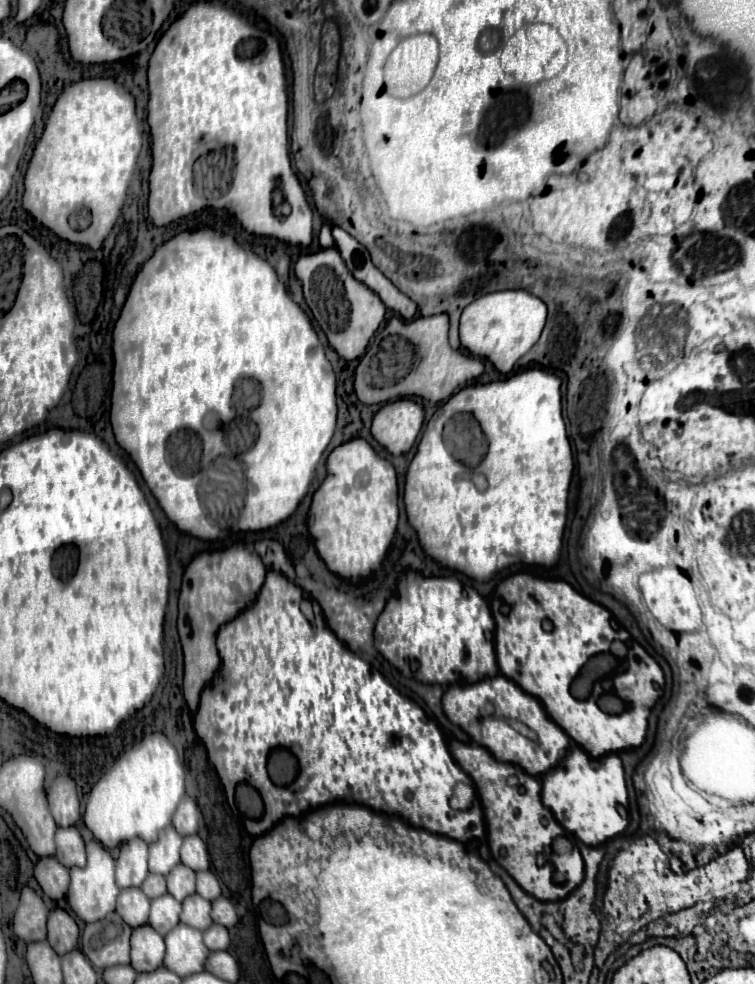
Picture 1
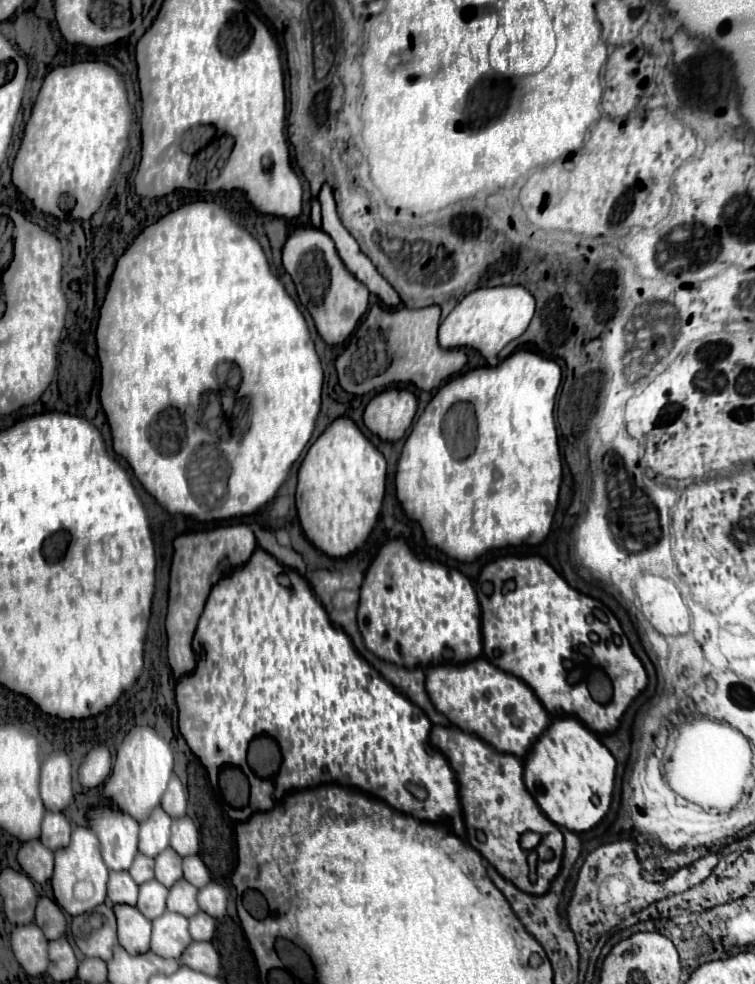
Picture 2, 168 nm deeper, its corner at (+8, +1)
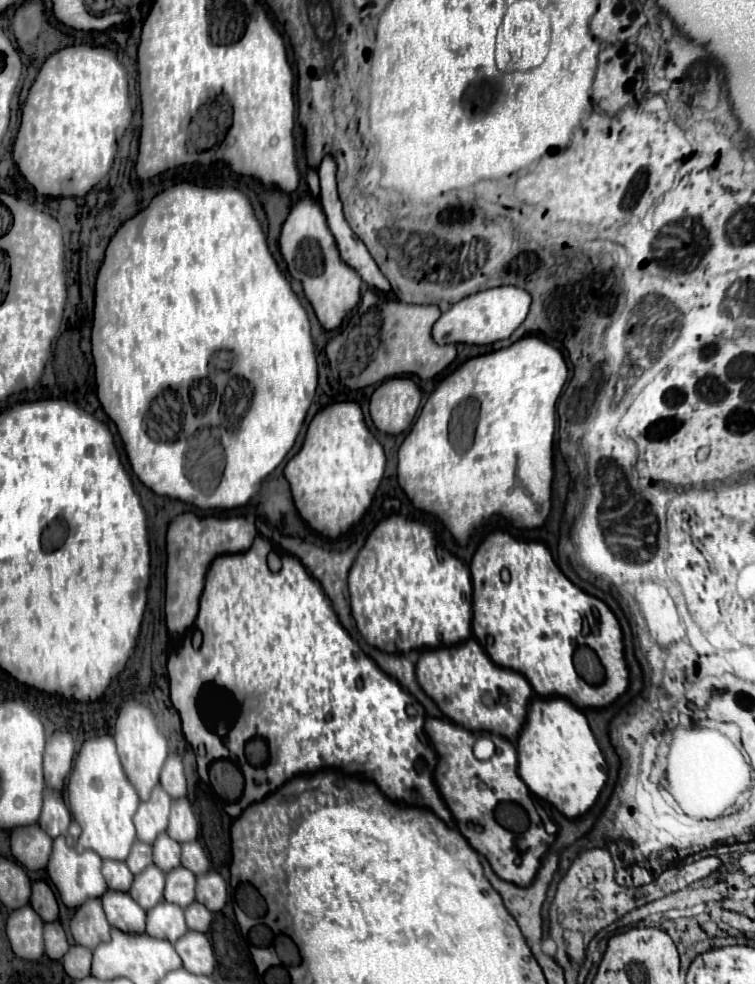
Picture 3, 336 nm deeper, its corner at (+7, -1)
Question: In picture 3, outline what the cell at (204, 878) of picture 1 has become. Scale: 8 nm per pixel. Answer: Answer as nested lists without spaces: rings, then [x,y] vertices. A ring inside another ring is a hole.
[[[197,841],[181,845],[181,865],[185,865],[185,869],[189,869],[195,875],[209,871],[209,859]]]

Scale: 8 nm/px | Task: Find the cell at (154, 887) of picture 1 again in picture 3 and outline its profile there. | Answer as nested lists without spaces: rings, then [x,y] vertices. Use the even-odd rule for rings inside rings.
[[[135,841],[135,845],[133,845],[133,849],[131,849],[131,853],[129,853],[129,857],[127,857],[125,863],[129,865],[129,871],[131,871],[133,875],[141,873],[141,869],[147,869],[147,867],[153,863],[151,845],[145,845],[145,843]]]

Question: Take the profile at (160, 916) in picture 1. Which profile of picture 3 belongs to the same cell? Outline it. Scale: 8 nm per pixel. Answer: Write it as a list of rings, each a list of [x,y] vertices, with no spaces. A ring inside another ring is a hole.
[[[149,865],[143,873],[135,875],[135,881],[131,885],[129,895],[145,909],[153,909],[163,899],[163,889],[165,889],[165,873],[157,869],[155,865]]]

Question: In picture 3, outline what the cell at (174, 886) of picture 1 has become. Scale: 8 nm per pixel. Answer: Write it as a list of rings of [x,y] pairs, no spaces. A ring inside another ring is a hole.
[[[161,833],[153,843],[153,863],[163,873],[169,873],[169,869],[177,869],[177,865],[181,865],[179,857],[181,857],[181,845],[173,841],[167,833]]]

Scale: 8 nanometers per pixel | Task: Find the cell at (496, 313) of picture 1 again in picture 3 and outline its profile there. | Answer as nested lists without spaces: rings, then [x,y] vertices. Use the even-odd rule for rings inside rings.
[[[521,287],[487,289],[461,299],[447,313],[443,313],[433,325],[433,339],[439,345],[451,345],[451,343],[491,345],[495,341],[509,339],[511,333],[527,319],[529,307],[531,307],[531,295]]]

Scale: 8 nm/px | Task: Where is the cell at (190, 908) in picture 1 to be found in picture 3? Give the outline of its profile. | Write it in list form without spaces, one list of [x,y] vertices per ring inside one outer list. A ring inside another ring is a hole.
[[[185,867],[173,869],[167,875],[165,899],[169,903],[181,905],[183,909],[185,909],[185,905],[191,905],[195,901],[195,875]]]

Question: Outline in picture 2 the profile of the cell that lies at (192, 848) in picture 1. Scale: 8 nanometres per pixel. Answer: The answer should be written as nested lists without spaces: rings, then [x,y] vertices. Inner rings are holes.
[[[184,815],[178,819],[172,819],[172,837],[170,837],[170,847],[180,855],[194,855],[198,853],[198,829],[194,821]]]

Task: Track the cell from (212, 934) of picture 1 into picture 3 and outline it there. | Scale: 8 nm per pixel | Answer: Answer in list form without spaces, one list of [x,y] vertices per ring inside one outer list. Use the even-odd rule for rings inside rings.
[[[193,903],[185,909],[185,919],[187,919],[187,927],[193,929],[193,931],[199,931],[199,933],[207,933],[209,927],[211,927],[211,911],[207,911],[201,903]]]

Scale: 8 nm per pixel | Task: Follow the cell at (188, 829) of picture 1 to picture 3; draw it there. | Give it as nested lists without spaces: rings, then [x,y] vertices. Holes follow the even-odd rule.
[[[169,755],[163,771],[161,771],[161,787],[169,793],[171,799],[177,797],[187,797],[187,785],[185,785],[185,775],[183,775],[183,763],[179,755]]]

